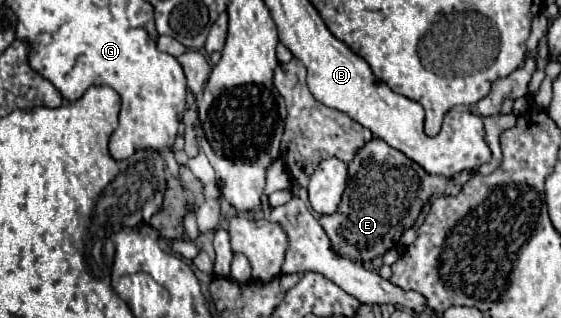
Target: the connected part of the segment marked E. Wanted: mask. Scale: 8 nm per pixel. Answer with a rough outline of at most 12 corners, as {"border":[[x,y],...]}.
{"border":[[373,138],[349,164],[335,252],[383,256],[423,204],[471,176],[431,176]]}

